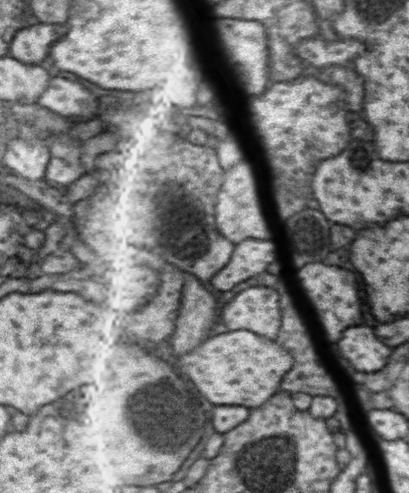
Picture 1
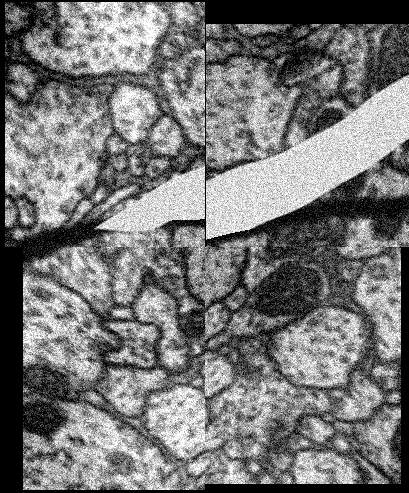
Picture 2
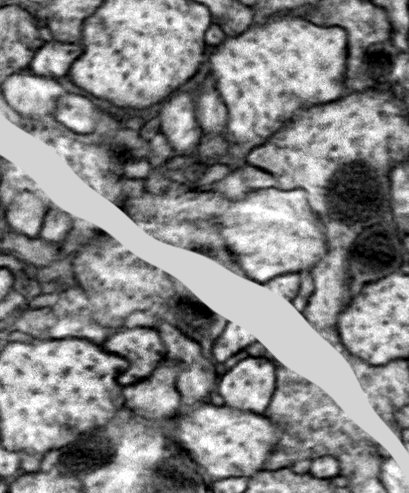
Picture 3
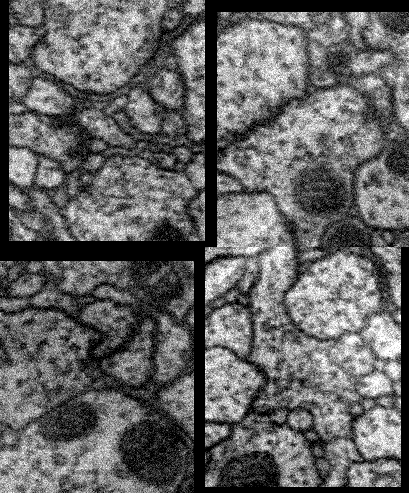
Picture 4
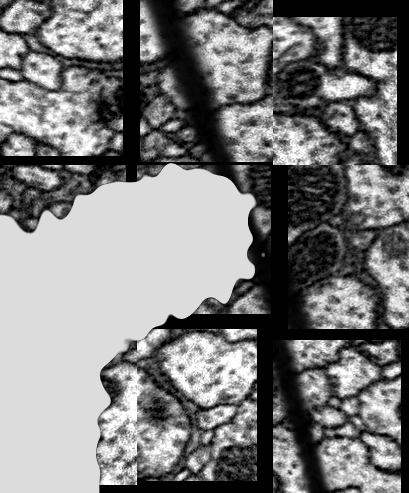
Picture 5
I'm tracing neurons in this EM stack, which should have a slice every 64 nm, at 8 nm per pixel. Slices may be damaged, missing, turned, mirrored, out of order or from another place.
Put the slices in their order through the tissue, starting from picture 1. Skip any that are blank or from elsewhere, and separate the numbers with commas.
1, 4, 3, 5, 2

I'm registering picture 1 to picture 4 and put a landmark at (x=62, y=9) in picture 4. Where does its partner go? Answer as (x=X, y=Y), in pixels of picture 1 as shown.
(x=91, y=6)

